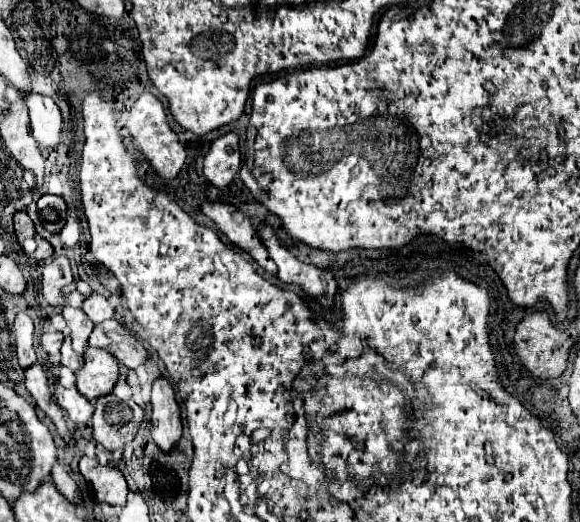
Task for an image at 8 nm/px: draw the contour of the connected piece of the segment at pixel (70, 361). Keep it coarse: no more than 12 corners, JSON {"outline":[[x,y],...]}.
{"outline":[[70,339],[62,343],[62,365],[78,371],[84,365],[82,355],[70,347]]}

